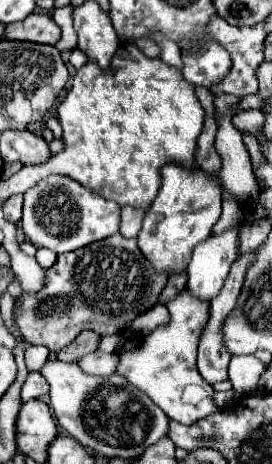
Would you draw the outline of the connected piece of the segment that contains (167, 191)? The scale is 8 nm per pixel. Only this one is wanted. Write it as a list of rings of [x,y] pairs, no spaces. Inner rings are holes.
[[[164,165],[162,187],[152,207],[146,211],[142,229],[138,233],[138,247],[152,263],[154,271],[168,277],[186,271],[194,247],[212,235],[214,223],[220,219],[220,205],[222,189],[214,179],[208,179],[202,169],[186,171],[178,165]]]

